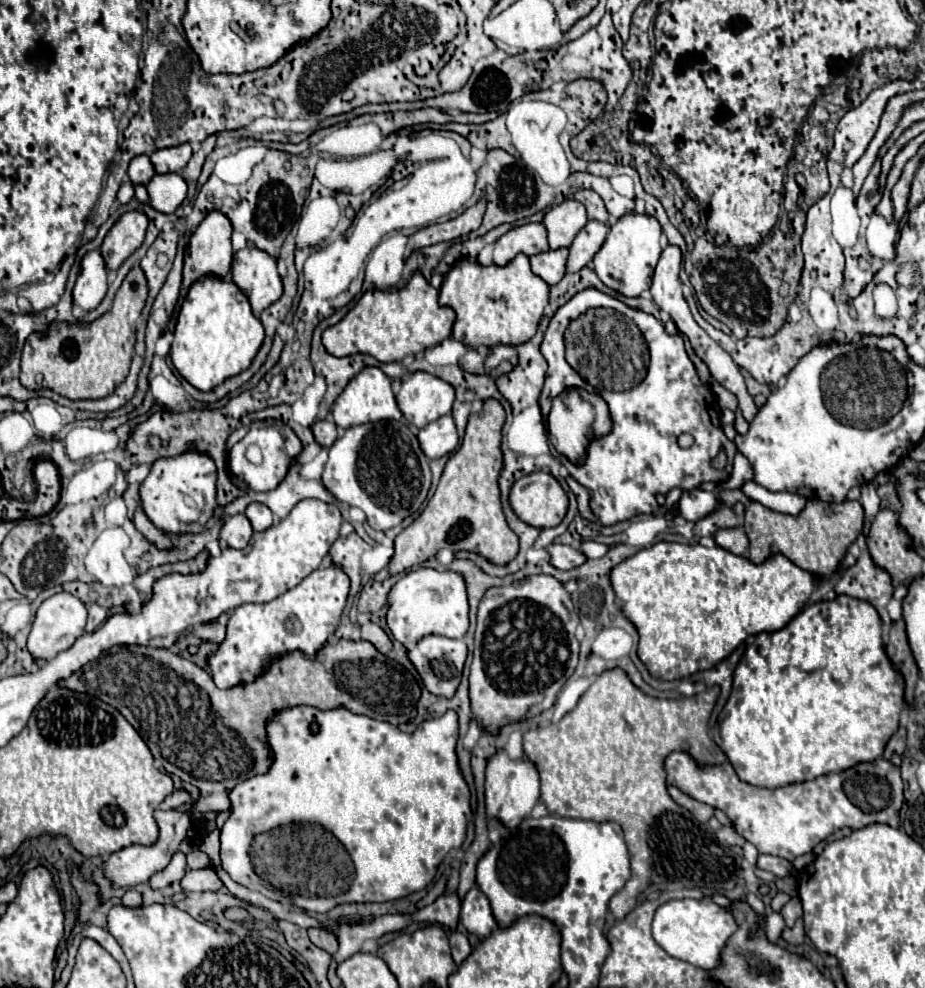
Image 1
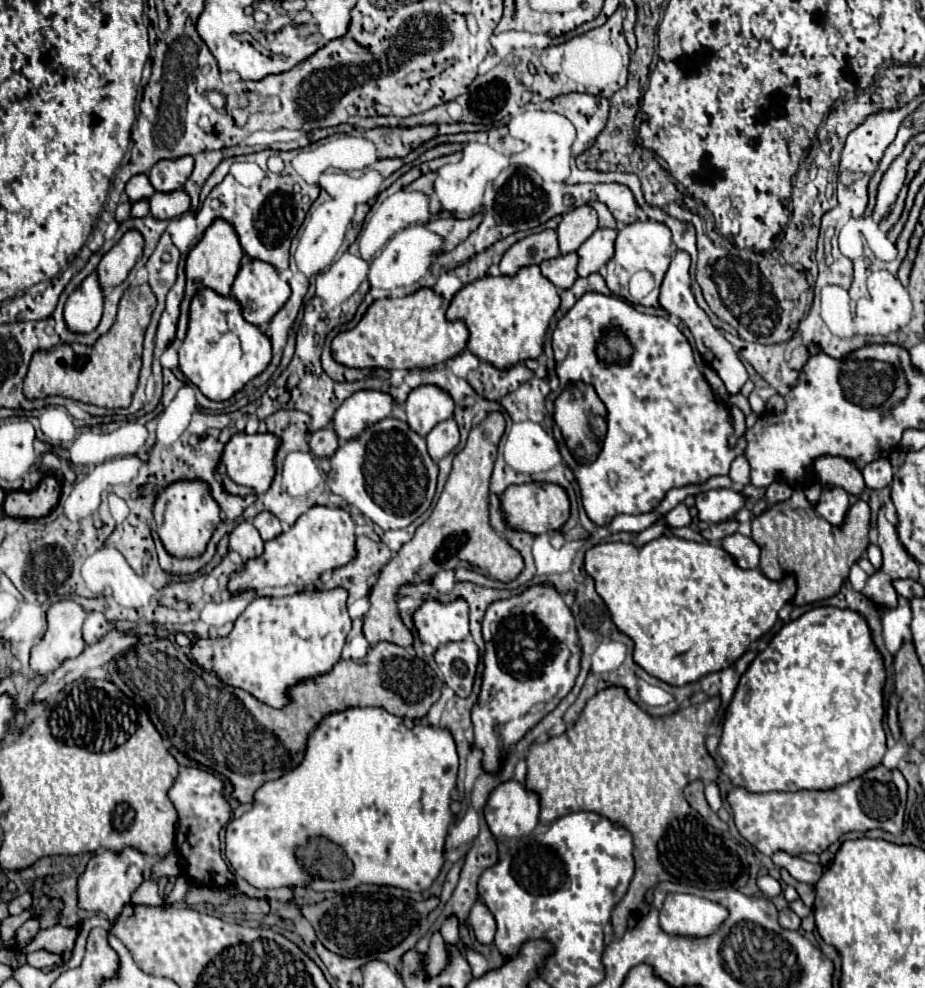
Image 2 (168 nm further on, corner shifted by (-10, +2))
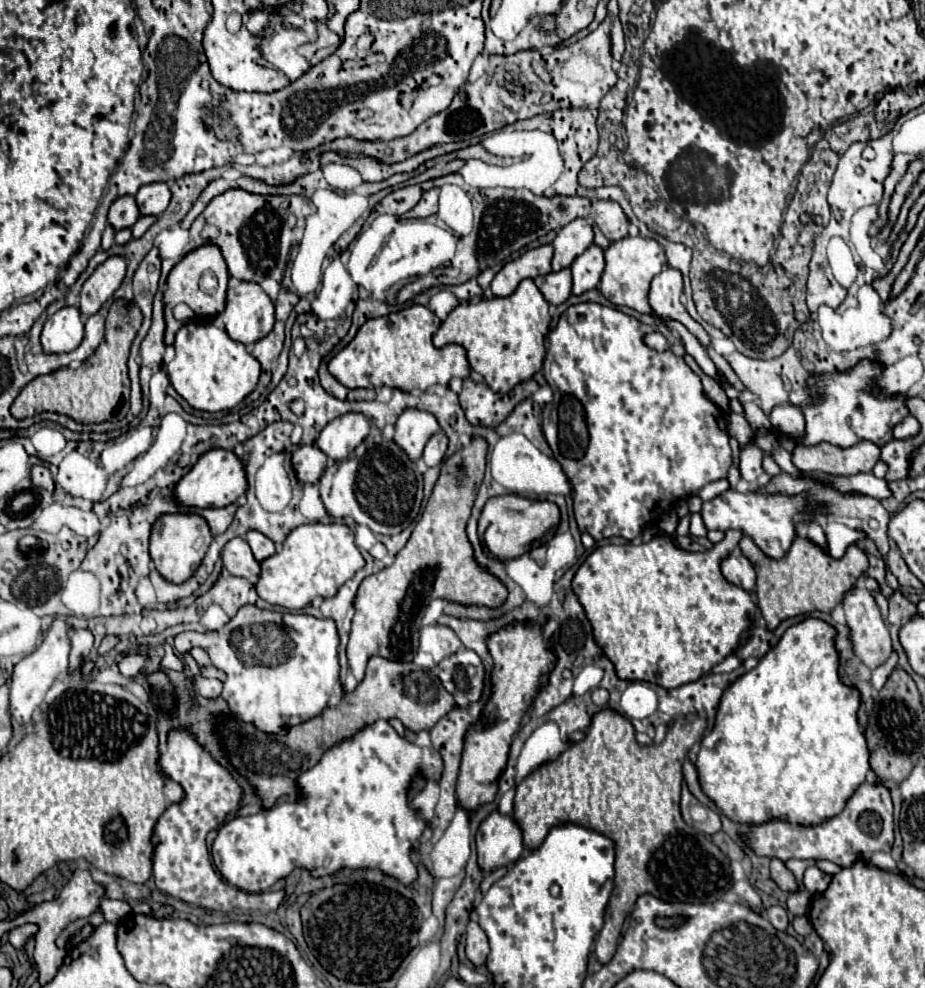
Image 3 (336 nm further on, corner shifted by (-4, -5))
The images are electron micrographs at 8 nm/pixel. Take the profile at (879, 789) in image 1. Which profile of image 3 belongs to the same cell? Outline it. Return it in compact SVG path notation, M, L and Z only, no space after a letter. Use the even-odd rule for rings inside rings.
M864 783L860 789L848 799L846 809L816 825L816 827L802 827L792 825L780 819L772 819L764 825L752 827L750 833L754 835L748 839L748 845L756 851L756 855L764 857L778 857L778 859L828 859L840 867L850 867L854 861L870 863L874 853L888 853L894 843L894 823L892 823L892 799L890 791L880 783Z

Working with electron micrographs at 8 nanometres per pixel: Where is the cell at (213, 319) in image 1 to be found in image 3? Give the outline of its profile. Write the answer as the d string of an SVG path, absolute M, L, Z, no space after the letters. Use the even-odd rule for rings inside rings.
M190 321L180 327L174 341L176 357L168 363L168 379L180 397L198 411L224 411L236 407L254 391L260 377L260 363L238 341L232 341L224 329L214 323Z

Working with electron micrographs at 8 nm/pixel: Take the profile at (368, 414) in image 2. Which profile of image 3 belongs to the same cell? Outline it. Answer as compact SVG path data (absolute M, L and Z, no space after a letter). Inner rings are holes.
M346 413L342 417L336 417L334 421L330 421L330 425L322 429L316 439L316 445L326 457L340 461L346 459L364 441L368 431L370 423L364 415Z

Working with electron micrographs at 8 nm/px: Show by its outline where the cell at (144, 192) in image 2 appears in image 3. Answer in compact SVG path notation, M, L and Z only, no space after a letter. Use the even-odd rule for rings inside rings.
M118 197L108 211L108 225L114 231L128 229L138 221L138 217L140 213L138 213L138 205L134 197Z

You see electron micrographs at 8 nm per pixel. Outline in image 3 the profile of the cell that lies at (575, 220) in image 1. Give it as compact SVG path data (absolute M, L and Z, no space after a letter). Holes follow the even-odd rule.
M574 219L566 227L562 227L552 243L554 259L552 271L560 271L572 265L572 261L582 255L594 241L594 231L586 219Z

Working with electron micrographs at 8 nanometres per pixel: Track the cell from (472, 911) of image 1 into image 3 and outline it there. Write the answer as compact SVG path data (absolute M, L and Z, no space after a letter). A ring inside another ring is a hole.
M470 921L466 929L466 957L470 959L472 965L480 967L486 963L488 957L488 937L478 925L478 921Z

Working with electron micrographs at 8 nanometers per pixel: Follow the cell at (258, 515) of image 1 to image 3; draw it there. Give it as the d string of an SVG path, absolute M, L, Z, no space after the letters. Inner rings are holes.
M250 531L248 537L246 537L246 541L248 541L248 545L252 549L252 555L254 555L254 559L258 563L262 563L266 557L272 557L276 553L274 543L266 535L262 535L258 531Z

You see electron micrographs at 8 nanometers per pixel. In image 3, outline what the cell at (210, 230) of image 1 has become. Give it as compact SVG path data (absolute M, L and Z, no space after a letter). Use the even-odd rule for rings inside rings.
M206 243L194 251L190 251L168 275L166 279L166 291L164 291L164 307L170 307L170 303L186 303L190 309L196 309L196 311L202 311L202 319L210 319L218 313L224 311L224 303L226 303L226 285L228 285L228 267L226 267L226 261L220 253L220 249L212 243ZM204 271L214 271L216 279L218 279L218 287L212 295L200 291L198 287L198 281L202 277Z

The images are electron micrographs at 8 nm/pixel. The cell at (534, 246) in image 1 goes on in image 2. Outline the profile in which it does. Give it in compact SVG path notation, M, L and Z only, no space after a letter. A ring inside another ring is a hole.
M546 228L542 232L530 234L522 240L518 240L516 244L512 244L502 260L500 260L500 272L506 276L512 276L518 272L518 268L522 266L530 266L530 264L540 264L546 258L556 258L560 254L558 250L558 236L556 230Z

